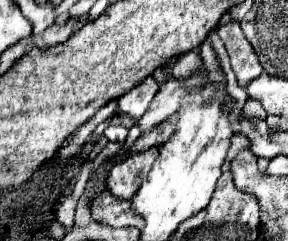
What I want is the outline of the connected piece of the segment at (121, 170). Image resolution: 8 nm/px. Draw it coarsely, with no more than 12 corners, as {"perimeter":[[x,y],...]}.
{"perimeter":[[132,152],[108,174],[108,190],[130,200],[154,156]]}

